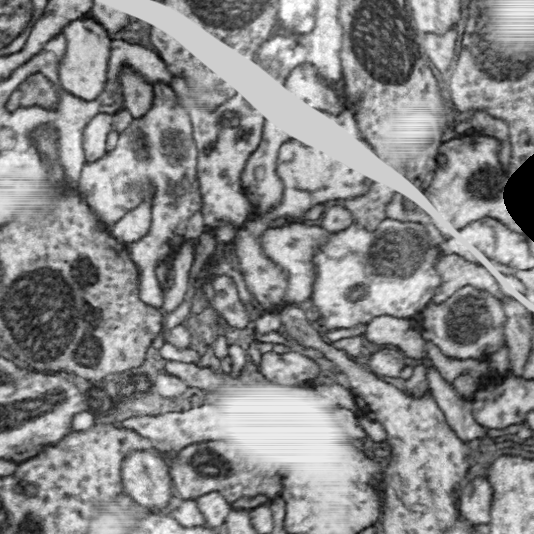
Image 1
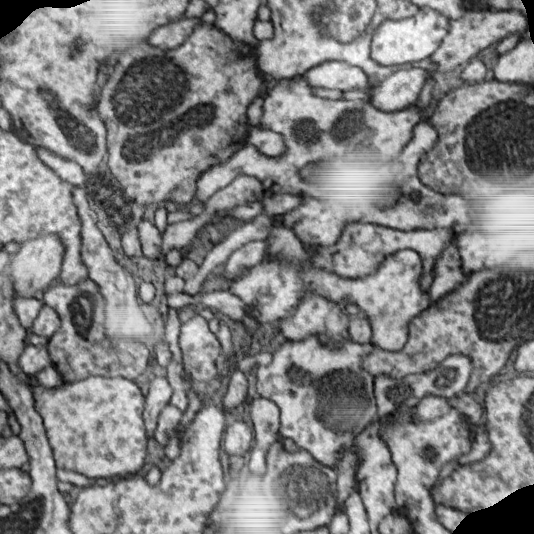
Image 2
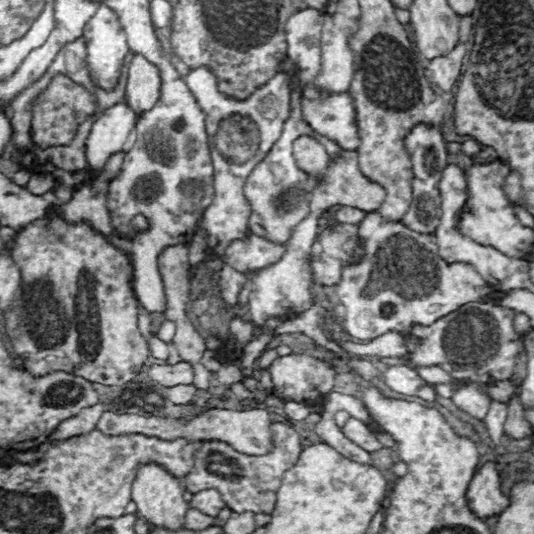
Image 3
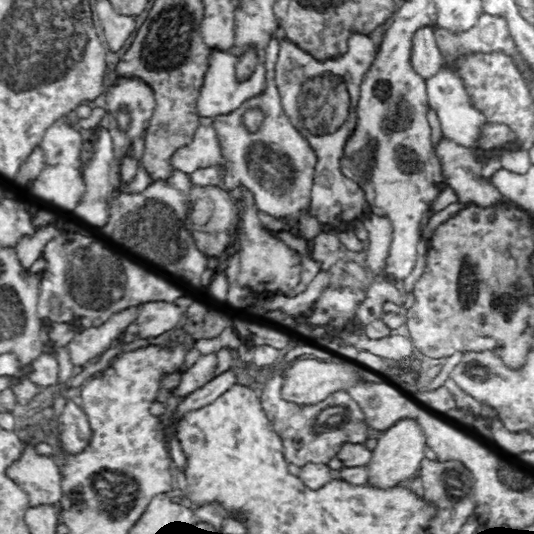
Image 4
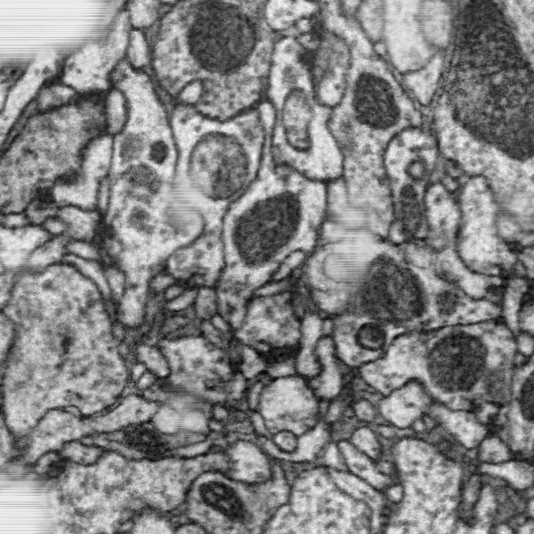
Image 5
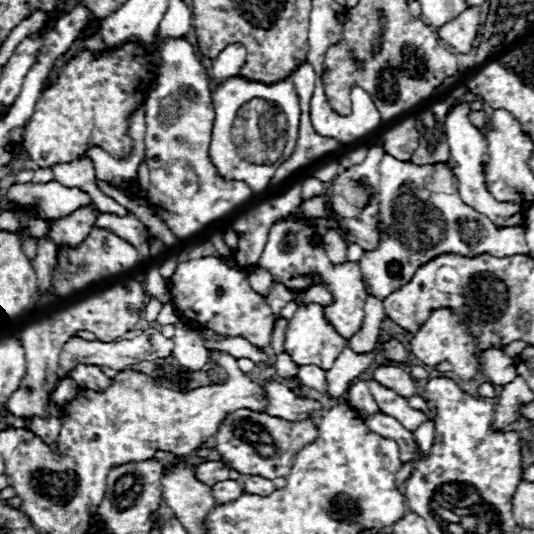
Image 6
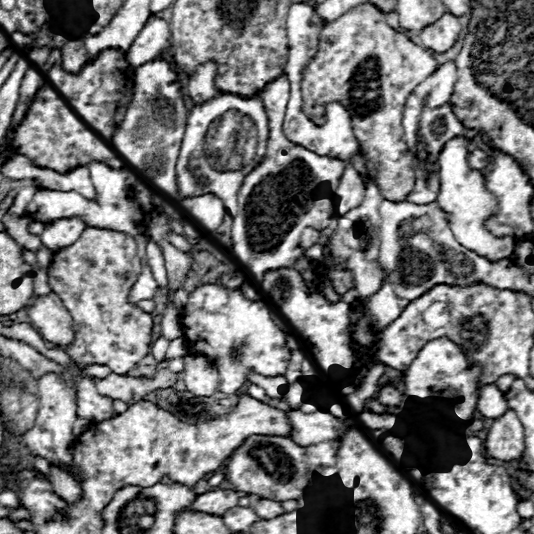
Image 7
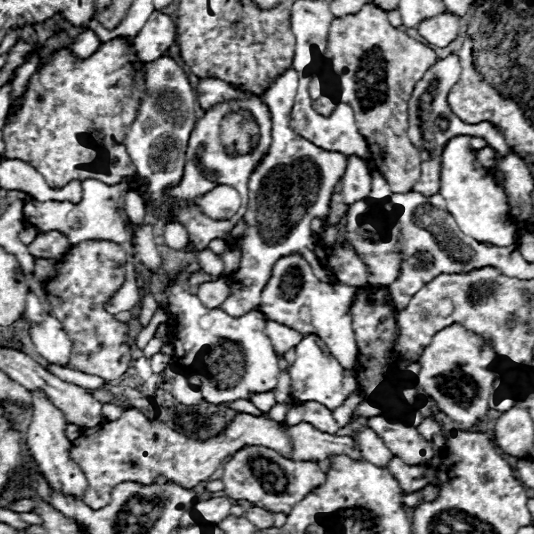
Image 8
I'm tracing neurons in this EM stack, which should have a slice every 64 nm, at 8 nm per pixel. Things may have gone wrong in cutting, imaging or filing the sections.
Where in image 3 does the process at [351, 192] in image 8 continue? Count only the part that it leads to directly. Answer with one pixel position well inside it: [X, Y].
[344, 214]

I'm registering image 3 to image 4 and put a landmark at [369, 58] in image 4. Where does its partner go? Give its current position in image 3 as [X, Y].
[192, 93]

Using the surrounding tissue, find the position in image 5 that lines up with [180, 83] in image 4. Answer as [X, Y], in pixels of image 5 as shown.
[360, 143]

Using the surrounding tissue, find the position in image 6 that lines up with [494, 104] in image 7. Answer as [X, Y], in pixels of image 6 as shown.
[496, 70]

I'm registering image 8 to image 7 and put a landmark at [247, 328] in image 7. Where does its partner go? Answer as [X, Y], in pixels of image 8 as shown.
[236, 338]

